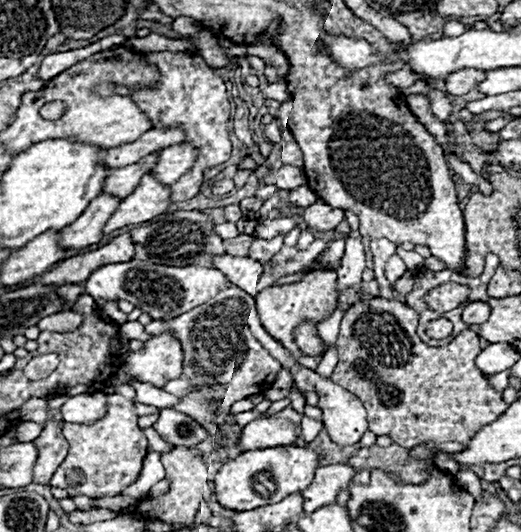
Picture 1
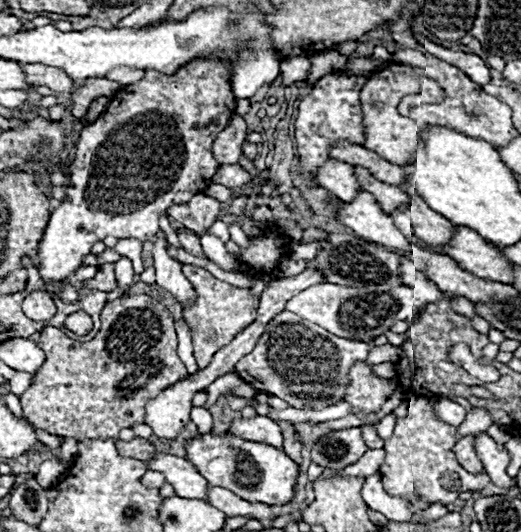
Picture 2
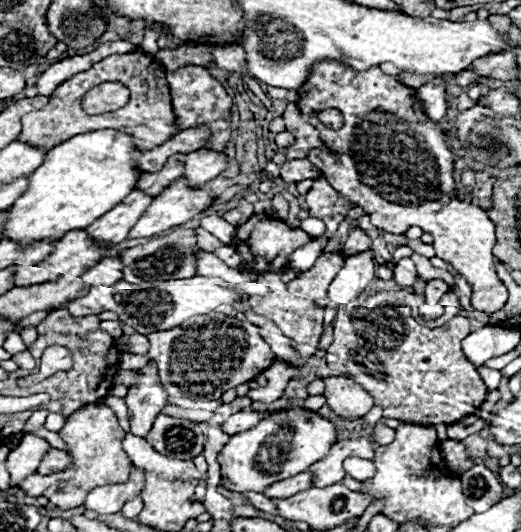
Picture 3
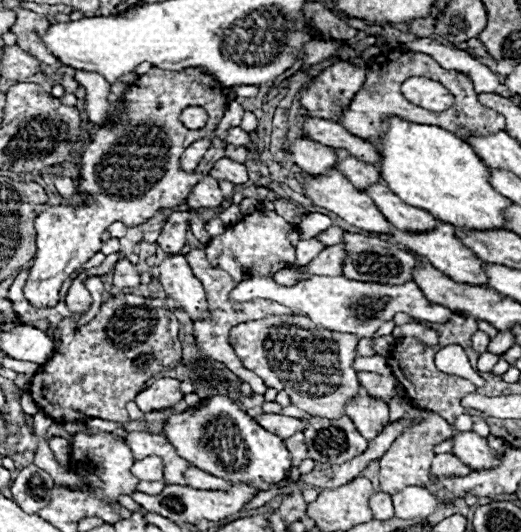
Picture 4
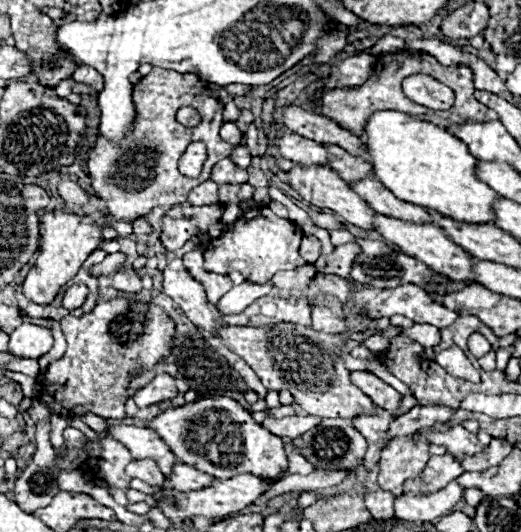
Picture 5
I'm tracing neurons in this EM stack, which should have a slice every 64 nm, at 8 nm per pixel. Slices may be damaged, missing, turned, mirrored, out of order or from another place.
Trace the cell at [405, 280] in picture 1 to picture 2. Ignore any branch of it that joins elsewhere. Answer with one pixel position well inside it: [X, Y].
[106, 280]

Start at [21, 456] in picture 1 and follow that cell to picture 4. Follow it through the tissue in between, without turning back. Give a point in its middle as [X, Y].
[469, 448]

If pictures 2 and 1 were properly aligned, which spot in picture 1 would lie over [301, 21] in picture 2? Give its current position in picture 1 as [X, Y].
[223, 0]

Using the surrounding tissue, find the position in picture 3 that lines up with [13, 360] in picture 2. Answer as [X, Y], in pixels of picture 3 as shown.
[498, 350]

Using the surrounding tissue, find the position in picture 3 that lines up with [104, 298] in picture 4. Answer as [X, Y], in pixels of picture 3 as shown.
[425, 299]

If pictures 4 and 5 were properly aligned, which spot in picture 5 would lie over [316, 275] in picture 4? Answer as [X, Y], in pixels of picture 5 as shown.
[316, 275]

